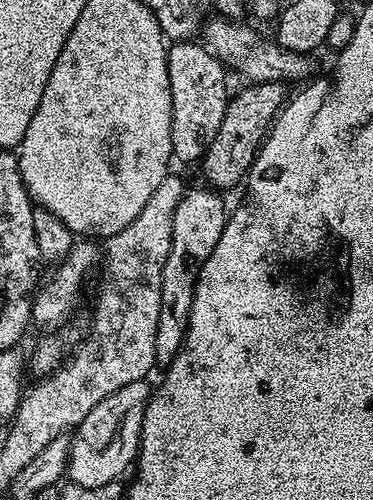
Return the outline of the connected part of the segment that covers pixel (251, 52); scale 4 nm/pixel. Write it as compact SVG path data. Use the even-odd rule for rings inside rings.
M212 16L203 23L202 42L208 51L229 71L244 77L245 83L253 82L283 82L304 84L317 77L316 62L311 53L299 54L293 50L286 50L278 45L271 37L263 38L255 34L248 26L240 26L239 21Z

